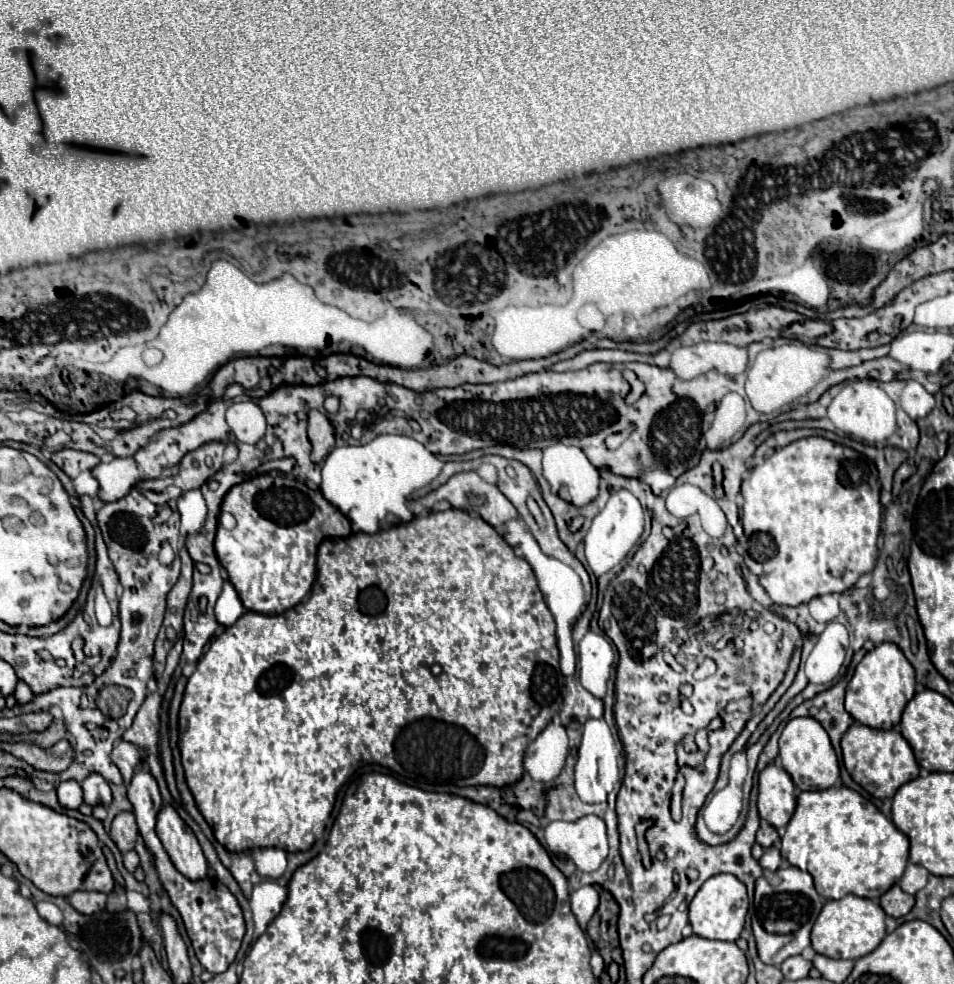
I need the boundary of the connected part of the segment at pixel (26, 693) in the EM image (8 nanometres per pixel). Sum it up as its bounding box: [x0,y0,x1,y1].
[14,680,34,704]

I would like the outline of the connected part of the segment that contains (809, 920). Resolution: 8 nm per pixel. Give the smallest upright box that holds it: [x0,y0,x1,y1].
[752,866,824,966]

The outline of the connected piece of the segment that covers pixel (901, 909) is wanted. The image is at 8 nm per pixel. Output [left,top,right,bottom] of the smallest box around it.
[880,884,914,918]

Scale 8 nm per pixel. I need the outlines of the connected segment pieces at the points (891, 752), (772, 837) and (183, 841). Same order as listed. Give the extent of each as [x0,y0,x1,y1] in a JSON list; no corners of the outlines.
[[842,724,920,800],[756,822,780,848],[156,806,208,880]]

